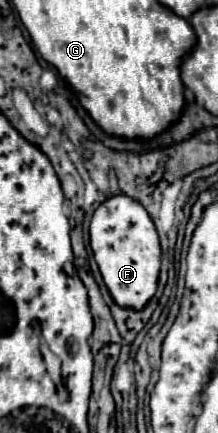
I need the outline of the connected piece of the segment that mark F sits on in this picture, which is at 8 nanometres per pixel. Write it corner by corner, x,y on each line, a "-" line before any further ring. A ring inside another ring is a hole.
124,194
100,204
90,222
90,248
114,302
118,302
118,306
142,310
156,294
162,262
158,234
144,206

